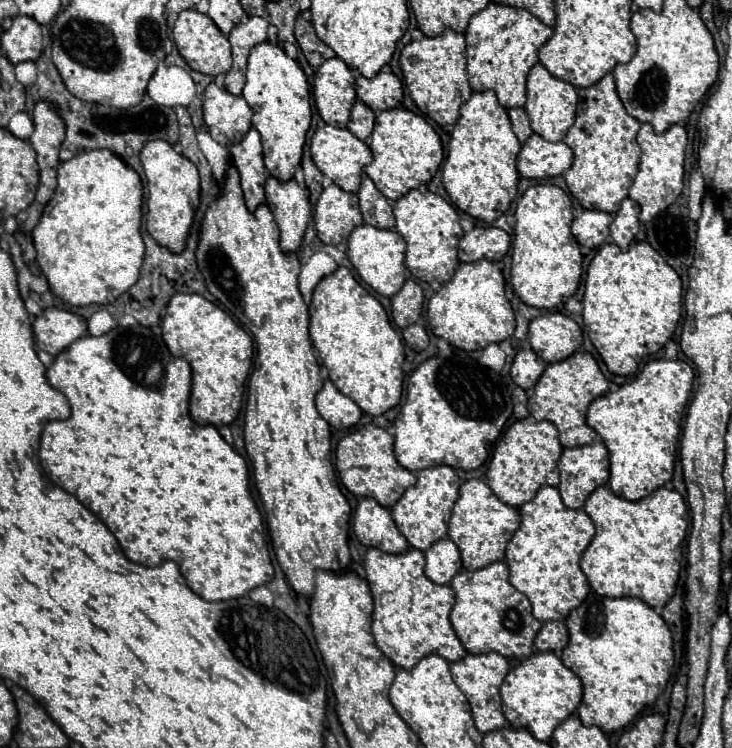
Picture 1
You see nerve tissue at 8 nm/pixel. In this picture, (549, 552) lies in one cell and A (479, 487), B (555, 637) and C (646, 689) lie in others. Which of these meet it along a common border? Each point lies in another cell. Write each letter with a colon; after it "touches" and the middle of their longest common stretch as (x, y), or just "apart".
A: touches (513, 534)
B: touches (554, 620)
C: touches (577, 606)

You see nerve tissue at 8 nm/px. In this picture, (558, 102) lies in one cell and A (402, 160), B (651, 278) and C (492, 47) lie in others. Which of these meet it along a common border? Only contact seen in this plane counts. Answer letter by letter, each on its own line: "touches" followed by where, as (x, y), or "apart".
A: apart
B: apart
C: touches (525, 82)

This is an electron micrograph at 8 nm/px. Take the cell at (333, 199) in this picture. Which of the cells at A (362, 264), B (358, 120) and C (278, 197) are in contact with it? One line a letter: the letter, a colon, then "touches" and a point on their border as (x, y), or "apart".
A: touches (352, 231)
B: apart
C: touches (313, 213)

